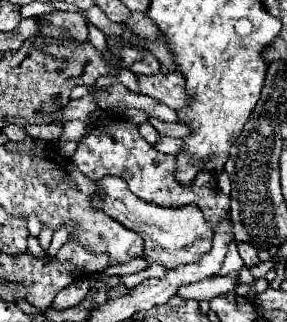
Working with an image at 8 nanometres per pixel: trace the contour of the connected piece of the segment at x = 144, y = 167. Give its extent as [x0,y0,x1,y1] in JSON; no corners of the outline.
[73,118,229,228]

